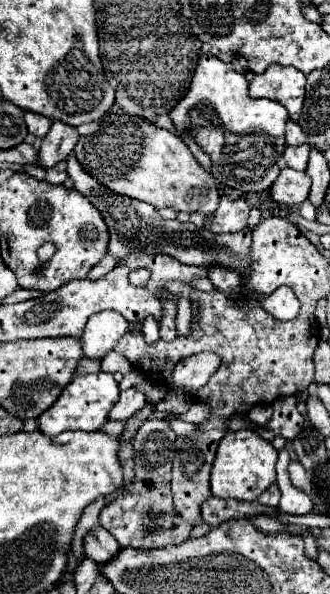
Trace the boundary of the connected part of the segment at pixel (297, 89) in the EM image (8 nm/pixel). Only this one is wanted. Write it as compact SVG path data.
M271 65L267 71L255 75L249 85L249 95L283 103L289 111L289 119L297 121L305 99L305 81L307 75L295 67Z

